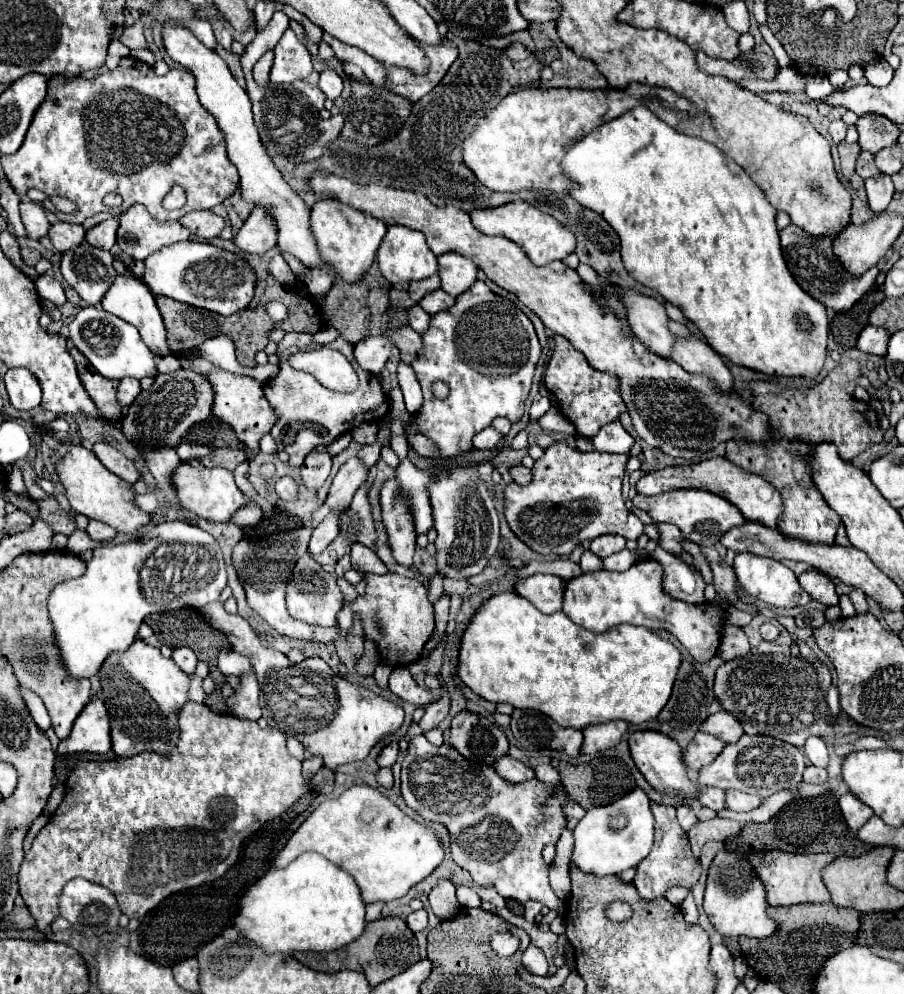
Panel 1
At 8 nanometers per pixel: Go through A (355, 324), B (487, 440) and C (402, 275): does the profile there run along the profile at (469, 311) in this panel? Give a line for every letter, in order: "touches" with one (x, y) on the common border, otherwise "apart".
A: apart
B: touches (477, 433)
C: apart

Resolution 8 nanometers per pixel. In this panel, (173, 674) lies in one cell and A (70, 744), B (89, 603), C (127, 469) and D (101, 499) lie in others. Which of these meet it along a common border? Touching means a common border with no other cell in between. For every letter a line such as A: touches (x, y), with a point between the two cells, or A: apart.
A: touches (108, 718)
B: touches (113, 652)
C: apart
D: apart

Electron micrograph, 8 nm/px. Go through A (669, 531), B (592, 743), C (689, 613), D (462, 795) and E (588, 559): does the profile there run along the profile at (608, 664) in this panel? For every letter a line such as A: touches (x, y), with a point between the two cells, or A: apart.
A: apart
B: touches (609, 721)
C: touches (604, 631)
D: apart
E: apart

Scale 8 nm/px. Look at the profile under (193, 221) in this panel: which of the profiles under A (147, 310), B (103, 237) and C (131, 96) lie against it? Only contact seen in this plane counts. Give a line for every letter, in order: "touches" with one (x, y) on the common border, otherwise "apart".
A: apart
B: apart
C: touches (195, 210)

